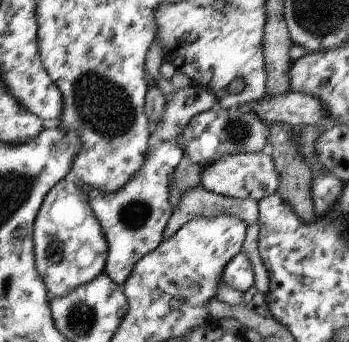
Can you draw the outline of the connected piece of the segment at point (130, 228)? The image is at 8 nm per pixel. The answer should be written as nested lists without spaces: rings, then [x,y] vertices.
[[[153,141],[143,168],[128,181],[127,185],[124,185],[123,189],[120,189],[120,192],[104,193],[86,183],[80,183],[84,193],[88,195],[88,203],[95,217],[102,223],[103,233],[107,235],[107,275],[116,285],[126,284],[135,266],[148,253],[154,252],[163,244],[164,231],[170,215],[174,215],[169,201],[171,175],[180,164],[183,155],[183,149],[175,141]]]

